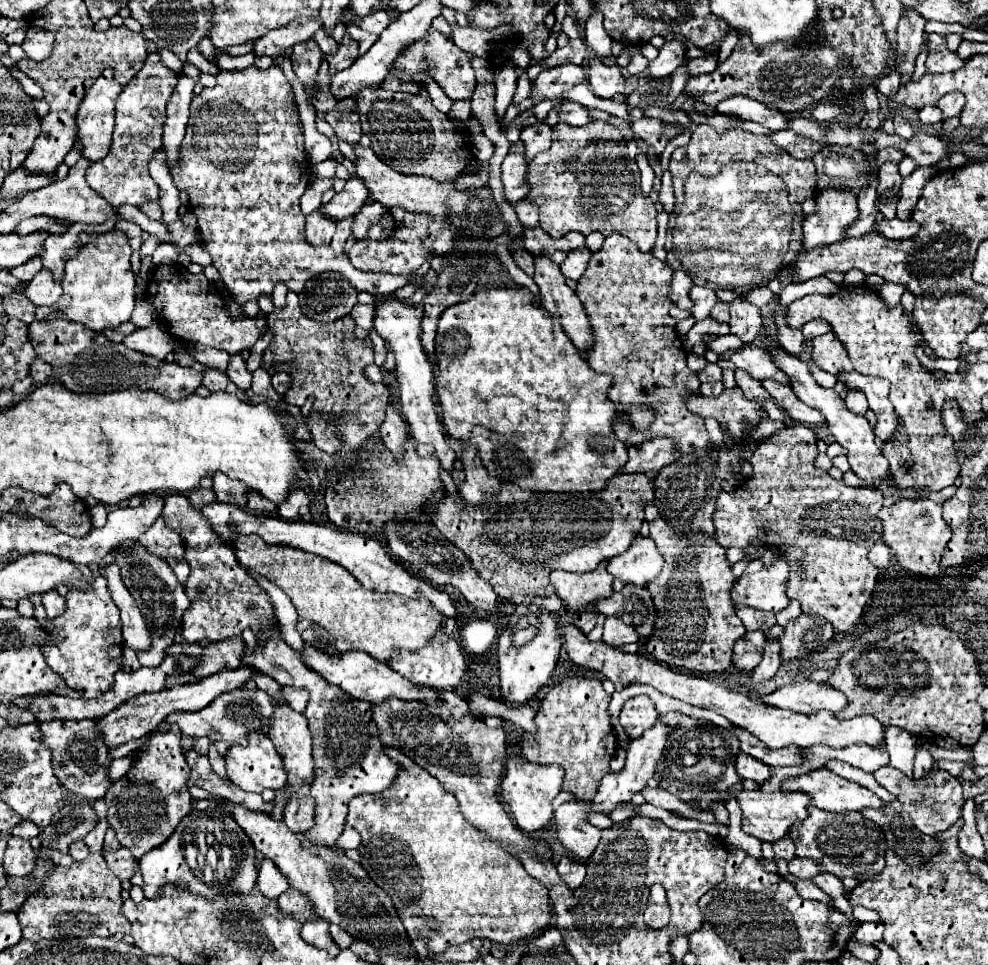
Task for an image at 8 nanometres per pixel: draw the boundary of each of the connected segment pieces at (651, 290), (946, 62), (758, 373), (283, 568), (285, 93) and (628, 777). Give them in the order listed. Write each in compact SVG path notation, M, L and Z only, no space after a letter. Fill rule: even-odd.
M610 234L602 248L592 254L584 276L578 280L576 296L592 326L592 346L586 360L596 364L598 372L612 374L614 386L608 398L616 404L648 404L656 416L646 430L634 428L628 420L616 420L614 434L626 444L640 448L652 438L672 438L680 454L690 454L706 446L708 432L704 418L692 414L684 406L684 394L698 394L700 380L686 366L686 350L676 334L676 320L668 314L670 300L666 298L672 268L658 262L622 234Z
M928 34L930 40L930 54L926 60L926 70L936 74L936 72L956 72L960 70L960 66L964 66L964 62L956 52L948 50L946 46L946 38L942 34Z
M744 344L736 352L724 352L724 354L720 354L720 358L734 362L736 368L746 370L756 380L772 378L782 384L788 384L788 376L772 362L770 354L764 348L758 348L754 344Z
M236 534L232 538L232 548L236 554L236 560L256 574L264 576L266 580L274 582L278 588L282 588L298 612L298 624L296 630L300 632L304 642L310 642L312 646L318 646L318 650L324 650L328 654L344 654L350 650L362 650L370 654L376 660L388 660L394 650L420 650L428 644L428 640L442 628L444 616L436 608L432 608L430 602L424 602L424 598L408 600L400 598L396 594L380 594L374 590L366 590L356 582L352 574L348 574L344 568L336 566L334 562L326 562L326 558L292 550L290 546L272 546L266 544L260 536L242 536Z
M272 64L266 70L258 70L256 66L248 66L248 68L242 70L220 70L216 77L217 83L213 88L204 88L202 94L194 96L192 106L190 106L190 120L188 120L188 126L186 126L186 136L184 136L184 142L180 144L180 162L176 162L176 166L168 166L168 170L170 170L170 176L172 176L174 184L176 184L176 188L188 192L188 196L190 196L190 210L196 216L198 230L202 234L202 246L210 252L212 264L220 272L224 284L230 288L230 292L232 292L232 296L234 296L234 300L238 304L244 304L248 300L258 300L262 296L262 292L272 294L272 288L278 282L286 284L292 292L300 292L304 288L304 284L312 276L322 274L326 270L338 272L340 276L348 278L350 284L354 284L360 292L370 292L370 294L392 294L394 290L398 290L406 282L410 282L412 278L416 278L420 274L426 274L430 270L430 264L424 264L420 272L414 272L410 276L392 276L392 274L364 274L362 276L362 272L350 264L350 260L344 254L334 254L334 250L330 250L330 246L314 248L314 246L306 244L306 238L304 238L304 222L306 222L306 218L300 212L300 196L304 194L306 186L312 180L312 170L310 170L310 164L308 164L308 170L306 170L308 158L306 158L306 152L304 152L304 128L302 128L302 120L300 120L300 116L296 112L296 100L294 100L294 92L290 88L290 82L286 80L284 72L276 64Z
M656 722L650 730L646 730L640 738L632 740L630 742L630 748L626 752L626 766L620 770L620 772L614 772L614 774L606 774L602 780L600 780L600 788L598 788L598 794L594 796L594 802L592 802L592 812L598 812L598 814L612 814L614 810L622 808L624 802L630 802L632 796L640 790L646 788L646 782L654 776L654 770L656 770L656 764L662 756L662 750L666 746L666 738L670 734L670 728L664 726L662 722Z

